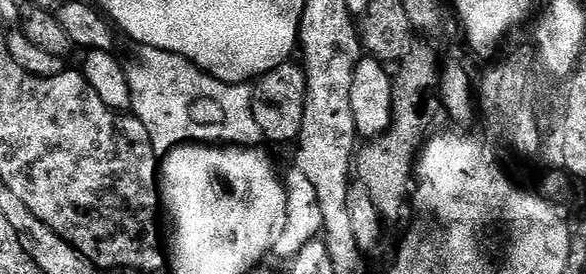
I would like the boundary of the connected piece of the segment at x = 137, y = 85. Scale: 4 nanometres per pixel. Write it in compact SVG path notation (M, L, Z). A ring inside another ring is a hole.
M150 46L140 47L136 52L138 54L134 56L133 63L130 61L127 66L133 101L131 110L143 124L143 128L147 128L151 144L159 156L186 144L228 144L253 148L262 141L259 124L255 124L252 85L219 80L175 52L163 52Z

